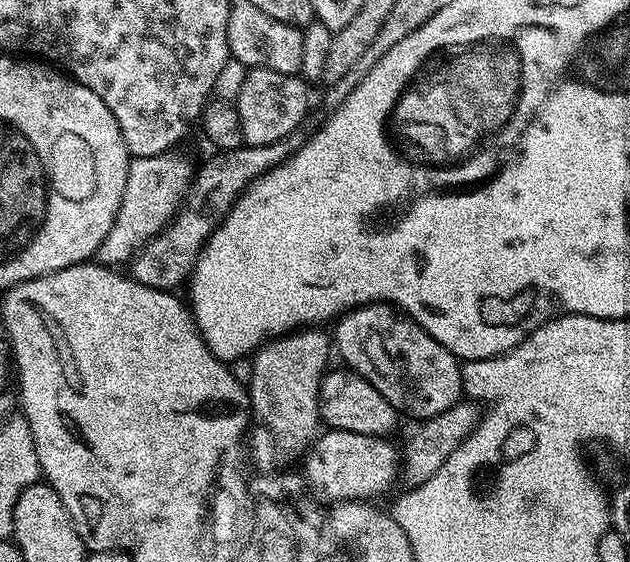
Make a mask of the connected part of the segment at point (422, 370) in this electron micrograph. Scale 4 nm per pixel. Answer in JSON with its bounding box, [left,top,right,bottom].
[335,302,462,421]

